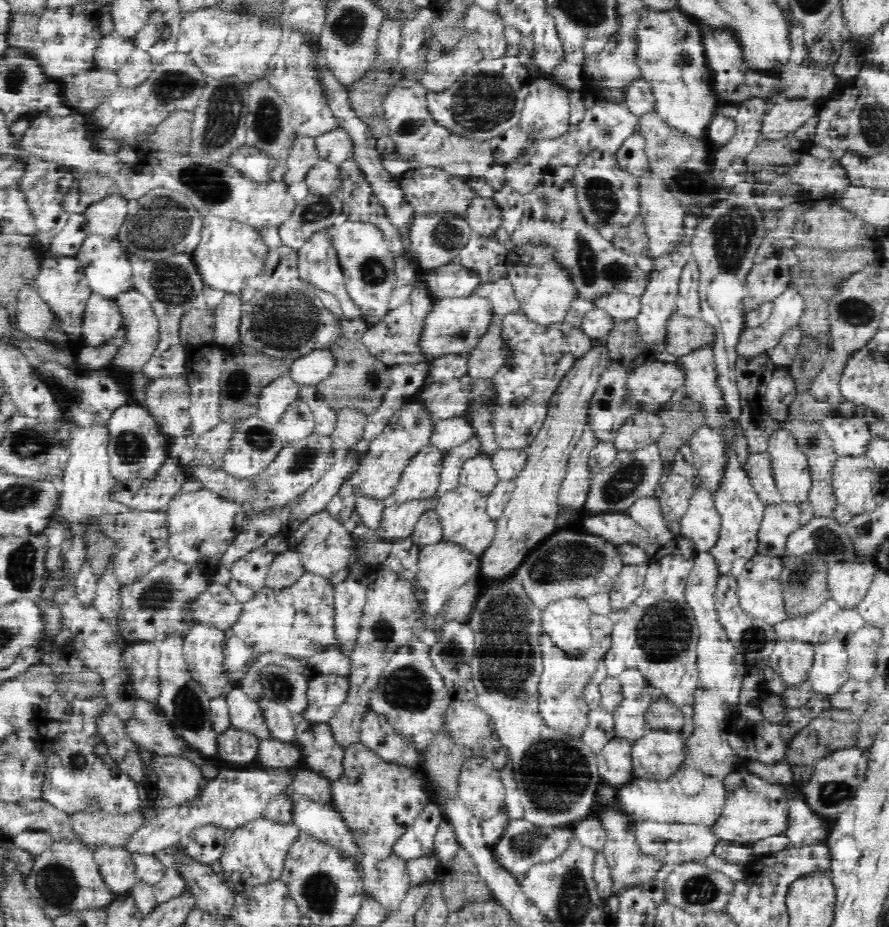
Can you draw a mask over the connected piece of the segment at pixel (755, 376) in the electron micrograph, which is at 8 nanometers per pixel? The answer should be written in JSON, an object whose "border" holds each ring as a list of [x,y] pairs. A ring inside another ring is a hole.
{"border":[[[770,352],[758,354],[758,356],[738,356],[735,374],[738,380],[738,390],[740,391],[740,424],[742,435],[746,437],[749,453],[767,452],[770,436],[778,428],[777,424],[771,422],[768,416],[765,397],[774,372],[775,367],[771,362]]]}

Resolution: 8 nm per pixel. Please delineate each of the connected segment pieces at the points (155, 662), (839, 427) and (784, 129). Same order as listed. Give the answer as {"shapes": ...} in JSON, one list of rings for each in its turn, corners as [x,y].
{"shapes":[[[[133,642],[124,650],[126,670],[132,676],[136,694],[156,702],[159,695],[159,647],[151,642]]],[[[828,415],[821,420],[824,429],[833,441],[838,456],[860,456],[866,453],[871,434],[864,417]]],[[[808,100],[782,101],[767,110],[759,126],[762,140],[781,140],[818,114],[819,104]]]]}

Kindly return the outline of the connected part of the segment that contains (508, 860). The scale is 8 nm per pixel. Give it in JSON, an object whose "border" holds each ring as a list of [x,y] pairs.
{"border":[[[524,818],[520,820],[510,820],[505,834],[500,838],[500,841],[493,847],[493,856],[495,861],[500,864],[507,873],[514,876],[518,874],[526,874],[530,867],[537,864],[547,863],[558,858],[564,853],[573,837],[571,827],[538,827]]]}

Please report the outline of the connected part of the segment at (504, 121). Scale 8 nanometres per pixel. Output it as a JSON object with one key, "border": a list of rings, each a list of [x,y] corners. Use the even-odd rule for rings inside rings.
{"border":[[[514,58],[482,59],[452,88],[440,92],[427,90],[427,108],[440,125],[456,135],[488,142],[519,124],[531,81],[525,70]]]}

